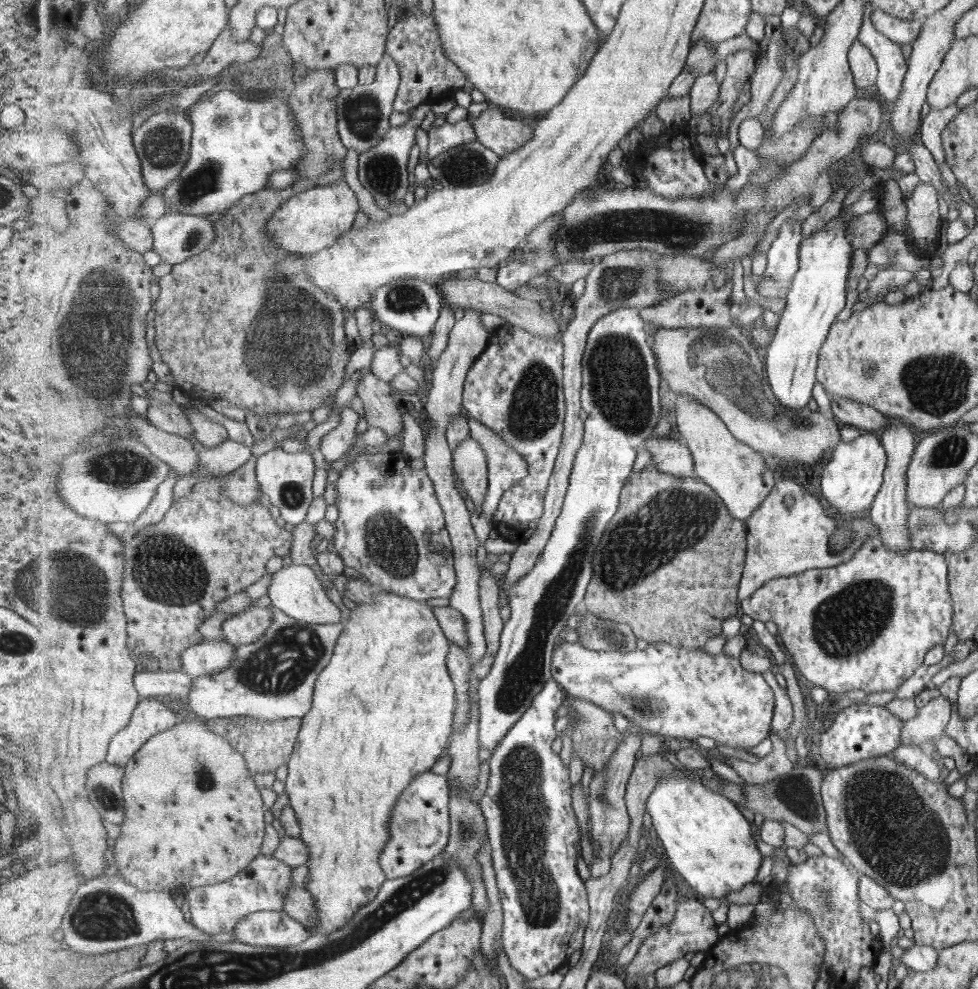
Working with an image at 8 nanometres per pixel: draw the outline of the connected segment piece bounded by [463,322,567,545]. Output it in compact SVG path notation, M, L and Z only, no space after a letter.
M506 322L495 330L488 347L467 375L463 405L468 416L493 429L529 461L529 474L505 491L493 518L499 536L517 545L529 541L539 530L550 480L566 434L564 360L561 341L537 337Z

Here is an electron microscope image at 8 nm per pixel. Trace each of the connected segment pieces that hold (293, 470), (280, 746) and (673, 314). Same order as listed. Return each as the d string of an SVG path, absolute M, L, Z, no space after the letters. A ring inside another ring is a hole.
M273 450L257 460L257 476L263 492L268 495L271 504L277 506L280 517L291 529L306 520L313 497L313 478L315 478L316 457L307 451Z
M283 718L275 722L260 722L256 723L255 720L235 720L225 721L225 731L229 736L233 736L233 744L243 754L248 767L253 772L265 773L267 771L277 770L281 764L289 764L291 755L295 748L295 741L302 728L302 719L300 718ZM239 730L240 734L238 734Z
M732 280L719 287L704 290L703 288L691 288L683 294L673 298L667 298L661 304L653 307L641 308L641 316L646 320L647 327L653 325L663 328L731 328L734 326L733 319L729 313L730 296L733 292Z

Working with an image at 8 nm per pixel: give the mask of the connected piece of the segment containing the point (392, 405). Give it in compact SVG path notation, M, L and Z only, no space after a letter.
M371 367L363 369L364 374L357 382L357 396L364 402L364 418L369 427L380 428L388 440L402 440L404 425L401 410L391 396L393 388L388 382L373 374Z

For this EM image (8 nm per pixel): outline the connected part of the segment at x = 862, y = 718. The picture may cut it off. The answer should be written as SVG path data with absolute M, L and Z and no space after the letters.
M860 703L852 704L837 713L833 724L822 730L818 750L821 757L820 765L826 770L838 769L861 760L873 759L891 753L902 741L902 721L887 711L884 706Z

